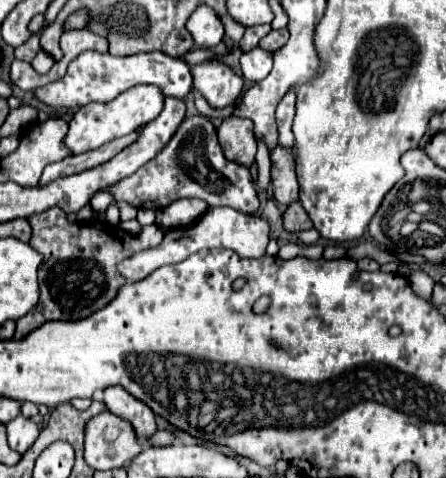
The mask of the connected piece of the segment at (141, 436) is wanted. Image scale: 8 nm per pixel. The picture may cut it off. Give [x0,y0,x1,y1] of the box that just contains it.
[104,386,156,440]

